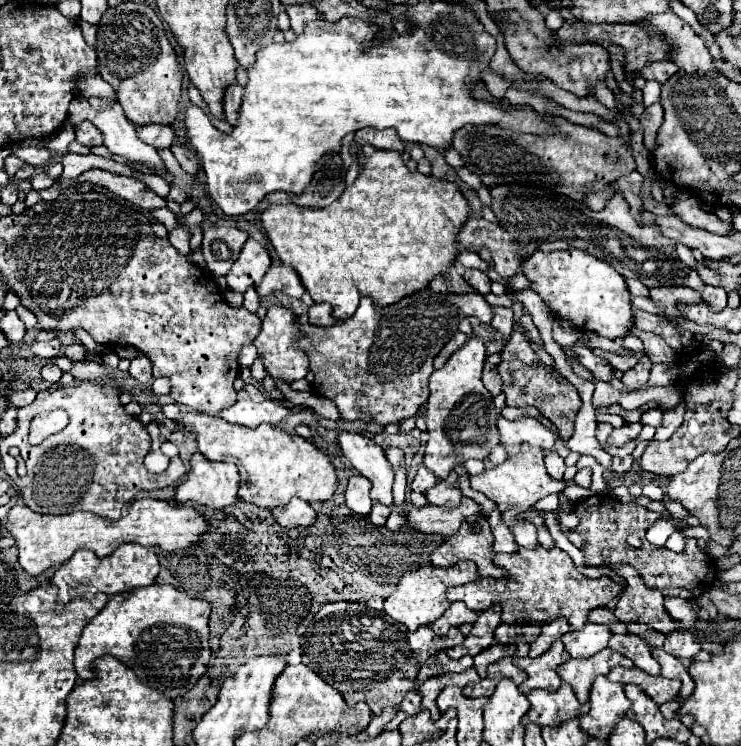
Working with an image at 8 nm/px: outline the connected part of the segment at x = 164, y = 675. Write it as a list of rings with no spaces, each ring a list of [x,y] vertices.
[[[152,584],[116,594],[80,636],[74,660],[78,678],[90,680],[94,660],[110,654],[124,664],[138,664],[138,678],[168,698],[184,696],[206,672],[210,660],[208,618],[210,604],[206,600],[190,598],[172,586]]]

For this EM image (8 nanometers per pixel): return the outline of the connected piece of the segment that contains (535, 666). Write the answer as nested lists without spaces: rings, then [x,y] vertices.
[[[556,640],[552,644],[552,648],[538,658],[514,658],[514,664],[518,668],[522,668],[528,678],[526,682],[522,682],[518,688],[522,694],[528,694],[530,690],[548,690],[548,692],[556,692],[560,688],[560,676],[556,674],[556,668],[564,662],[570,660],[570,654],[566,652],[562,640]]]

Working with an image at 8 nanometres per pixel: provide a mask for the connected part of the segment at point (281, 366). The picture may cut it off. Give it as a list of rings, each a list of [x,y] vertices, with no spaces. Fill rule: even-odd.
[[[280,304],[270,306],[266,318],[262,320],[260,334],[254,340],[254,346],[258,350],[258,358],[262,358],[262,362],[264,362],[264,368],[268,372],[268,376],[272,376],[274,380],[282,380],[282,382],[290,384],[290,382],[300,380],[300,378],[306,376],[306,372],[308,372],[308,356],[306,356],[306,352],[302,352],[302,350],[298,350],[294,346],[296,336],[298,336],[298,328],[294,324],[292,310],[280,306]]]

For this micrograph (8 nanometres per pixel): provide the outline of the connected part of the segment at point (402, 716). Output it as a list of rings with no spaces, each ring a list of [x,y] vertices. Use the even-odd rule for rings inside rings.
[[[408,692],[406,698],[402,700],[402,704],[398,706],[398,714],[396,714],[396,718],[394,718],[392,722],[386,724],[386,730],[396,730],[396,728],[400,726],[400,722],[404,722],[408,716],[416,716],[416,712],[422,710],[420,702],[422,702],[420,692]]]

